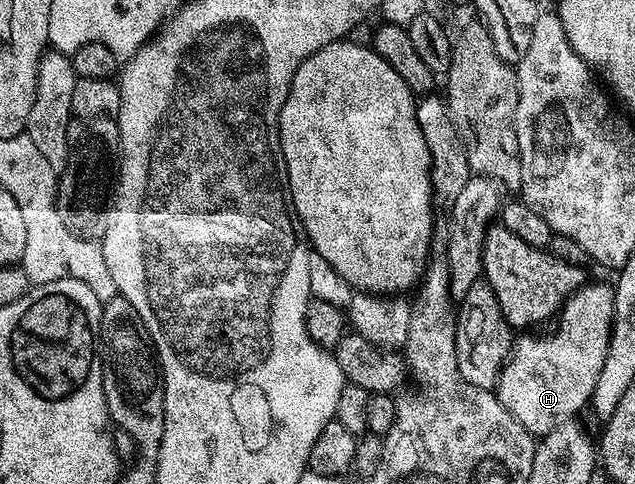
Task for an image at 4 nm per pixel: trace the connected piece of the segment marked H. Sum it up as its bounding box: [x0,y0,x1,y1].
[496,281,614,436]

